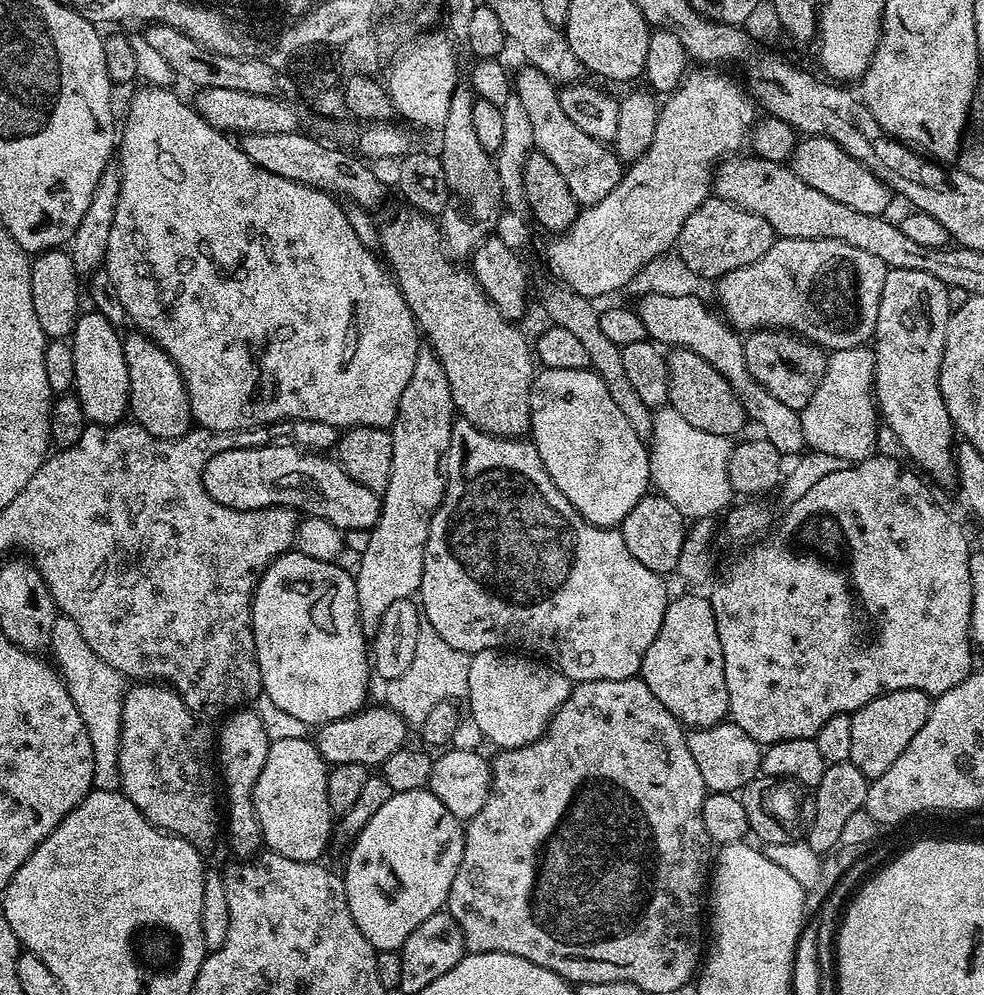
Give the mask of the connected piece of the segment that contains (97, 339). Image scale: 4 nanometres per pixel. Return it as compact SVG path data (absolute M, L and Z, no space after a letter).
M95 310L81 311L70 337L74 350L74 395L82 402L85 421L118 424L129 415L130 374L126 370L124 342L117 325L106 322Z

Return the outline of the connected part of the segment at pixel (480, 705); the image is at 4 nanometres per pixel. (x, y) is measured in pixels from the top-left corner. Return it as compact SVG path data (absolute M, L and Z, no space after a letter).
M491 648L471 653L466 703L470 718L478 722L485 741L497 749L521 748L543 736L553 714L572 692L569 680L551 664L516 650Z

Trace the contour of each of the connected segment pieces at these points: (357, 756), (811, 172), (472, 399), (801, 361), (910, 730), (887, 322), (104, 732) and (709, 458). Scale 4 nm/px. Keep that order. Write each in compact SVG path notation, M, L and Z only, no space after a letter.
M365 706L352 716L332 720L329 724L321 724L315 729L316 749L329 766L342 762L358 762L372 770L375 769L375 764L376 767L382 766L386 762L386 758L390 758L390 754L405 747L407 740L404 739L410 732L410 726L393 708L379 707Z
M804 136L792 151L790 167L806 186L814 186L821 194L834 198L834 202L842 202L842 206L850 206L862 214L884 216L887 213L888 203L894 200L893 193L880 181L862 162L850 158L838 142L825 136Z
M400 206L379 229L379 251L396 277L396 285L402 290L427 347L436 353L446 378L450 378L450 394L457 413L479 432L527 437L534 375L530 340L490 302L471 271L459 268L461 265L450 259L441 239L440 225L433 217Z
M759 328L757 332L747 333L743 341L750 374L759 384L766 386L774 398L779 398L786 406L803 410L810 398L814 398L814 390L818 390L822 378L828 373L825 349L783 328Z
M894 690L883 692L878 698L866 702L857 712L851 713L851 745L850 760L869 781L877 780L890 766L906 746L910 746L910 738L922 730L926 718L932 709L929 693L922 690Z
M888 269L886 282L882 282L882 302L878 302L878 322L874 337L876 354L874 395L879 415L883 423L884 420L888 423L887 431L897 438L903 455L908 455L907 459L925 477L933 476L942 487L955 489L958 483L954 441L952 442L954 429L940 389L940 367L944 357L950 315L948 290L945 284L934 278L934 274L926 274L922 270Z
M57 615L54 630L50 630L48 648L52 652L51 659L55 667L68 686L70 698L74 698L74 706L78 706L78 714L82 714L82 722L86 722L86 734L90 734L90 746L94 750L92 787L97 792L115 792L120 787L118 754L126 678L121 672L114 670L110 662L102 662L102 658L98 658L98 654L90 650L86 638L82 638L82 630L74 626L69 616Z
M670 406L655 409L648 449L651 487L659 495L674 502L674 506L678 506L678 510L689 521L719 517L719 512L723 513L734 500L728 481L732 446L733 441L729 437L706 434L688 427L686 418L682 418L682 414L678 414Z

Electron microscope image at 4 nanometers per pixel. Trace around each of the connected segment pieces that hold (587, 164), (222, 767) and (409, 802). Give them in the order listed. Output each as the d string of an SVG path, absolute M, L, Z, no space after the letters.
M524 66L520 73L514 76L514 95L522 102L526 115L530 118L534 130L535 151L546 154L550 162L566 178L566 186L570 186L570 194L574 194L577 205L587 206L602 202L614 186L618 186L620 177L624 174L625 165L620 163L615 151L609 145L590 138L570 118L566 118L562 110L562 102L557 85L553 84L542 70Z
M245 706L229 712L219 721L220 732L215 733L214 748L218 753L218 772L222 777L222 796L228 799L226 808L226 840L232 847L233 857L252 858L261 851L260 823L254 810L252 795L254 782L258 782L258 774L262 774L262 766L266 766L266 754L272 741L262 727L262 718L251 707Z
M419 788L393 792L390 802L351 841L348 865L342 869L346 902L358 930L377 952L399 952L430 914L447 905L454 874L462 862L464 829L433 792Z

